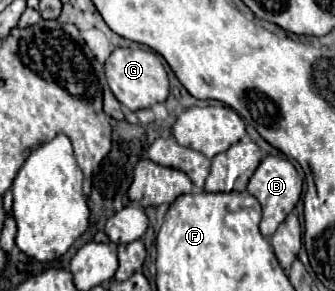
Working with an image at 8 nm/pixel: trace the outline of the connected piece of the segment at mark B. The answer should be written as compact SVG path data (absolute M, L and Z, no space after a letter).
M265 156L259 164L259 168L255 170L255 174L251 176L249 184L247 184L247 192L253 194L261 206L263 206L263 220L261 220L261 232L263 236L271 236L277 226L285 220L285 216L295 208L299 196L303 190L303 182L295 170L295 166L283 158L283 156Z

